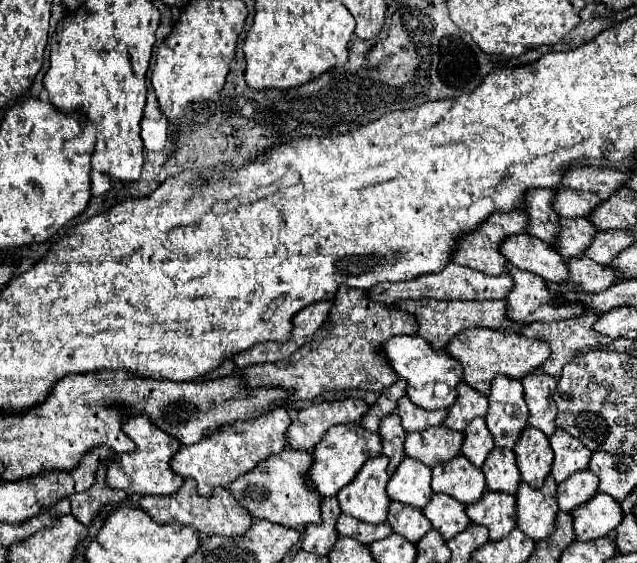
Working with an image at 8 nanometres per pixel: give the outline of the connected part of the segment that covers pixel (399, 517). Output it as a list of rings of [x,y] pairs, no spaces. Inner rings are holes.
[[[400,502],[390,504],[388,524],[392,526],[392,530],[396,534],[404,536],[412,544],[416,544],[416,540],[420,540],[420,536],[424,536],[426,532],[432,530],[430,520],[424,516],[424,512],[420,508],[412,508],[412,506],[400,504]]]

